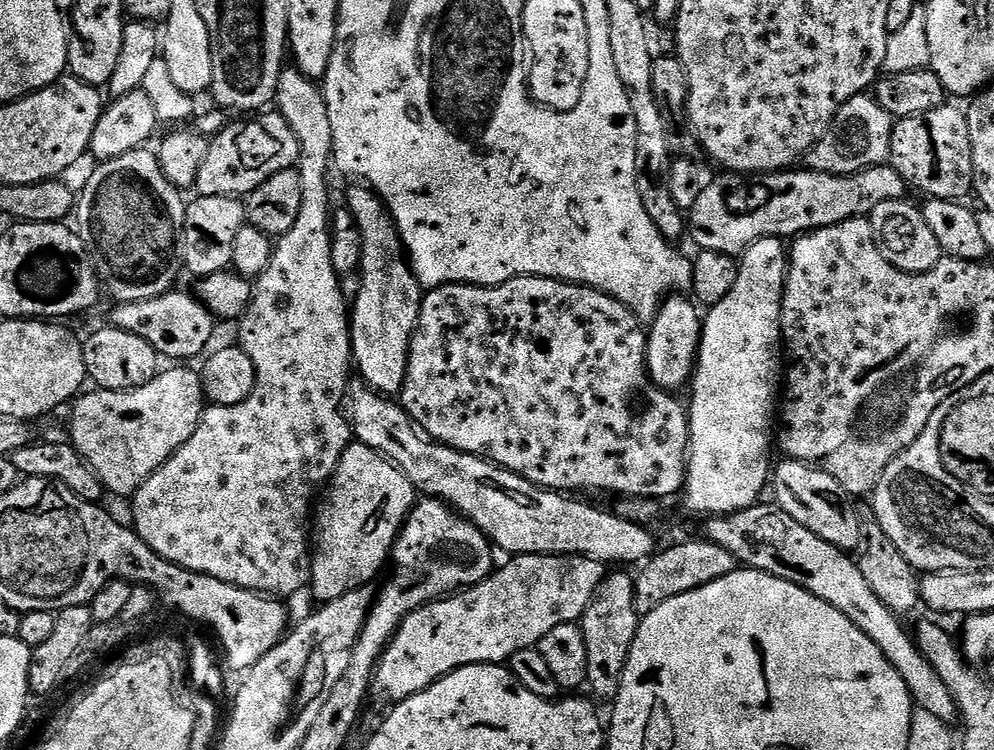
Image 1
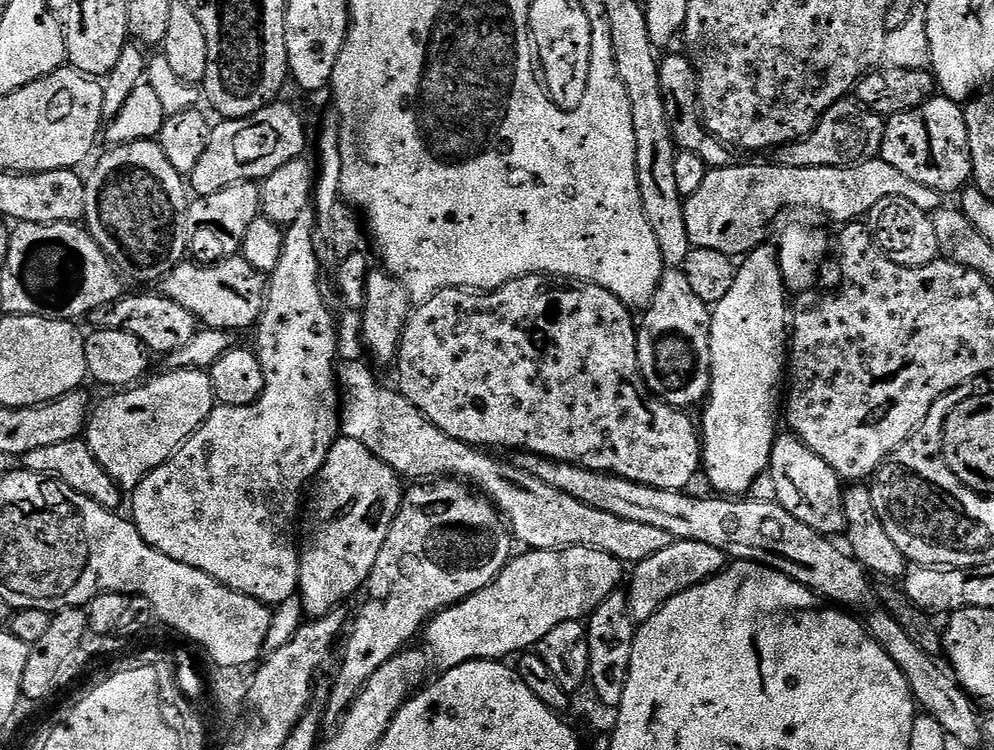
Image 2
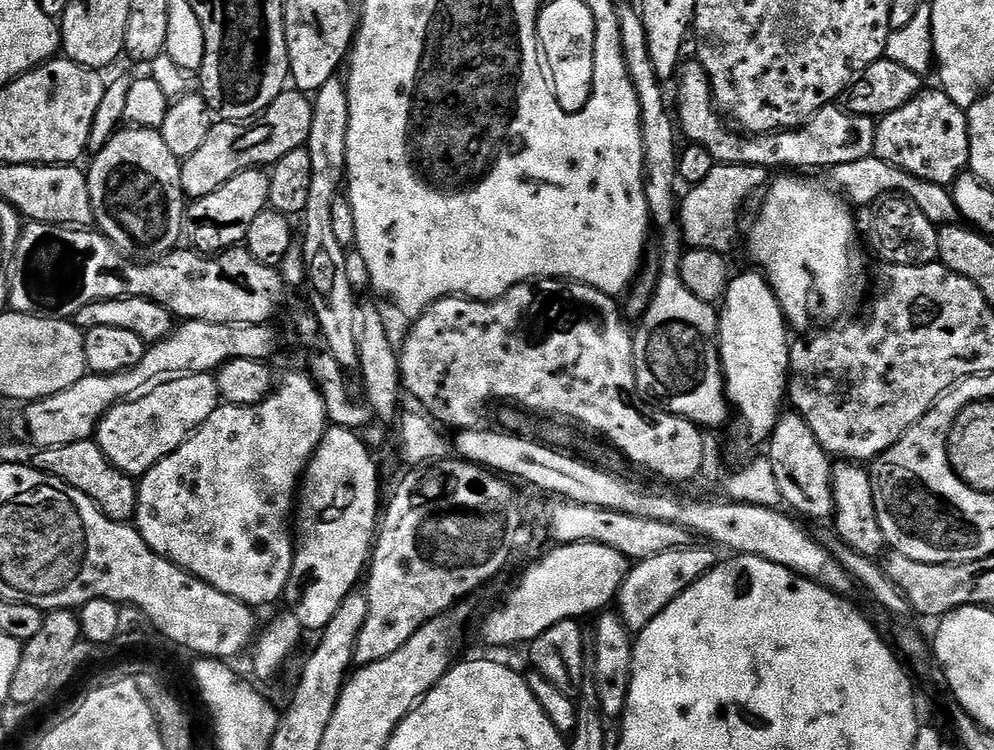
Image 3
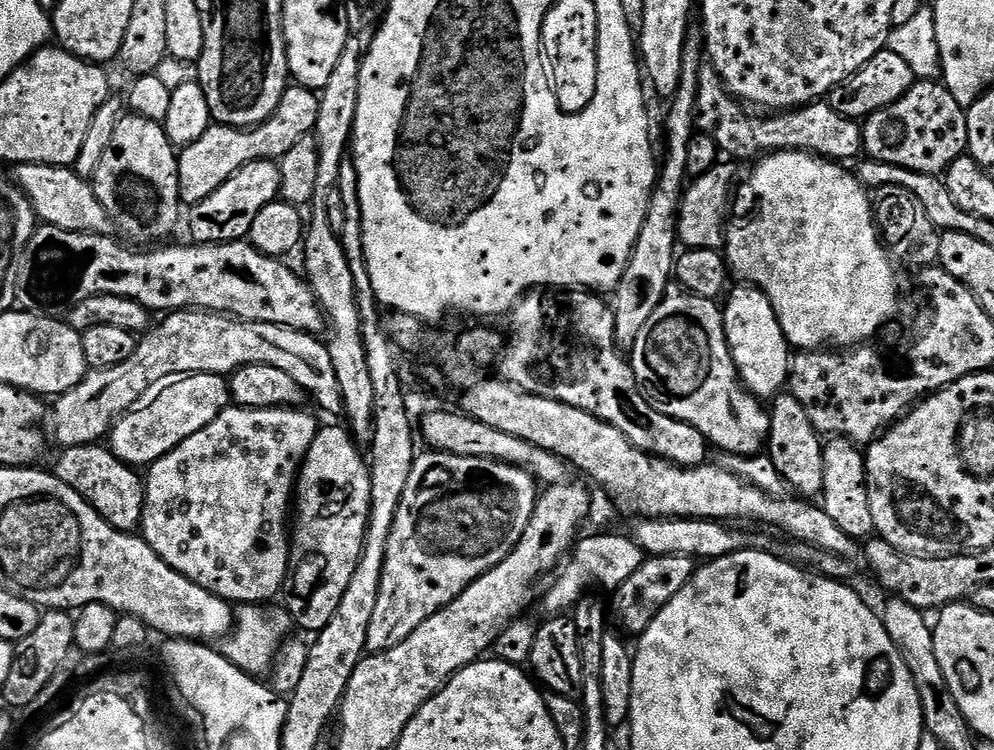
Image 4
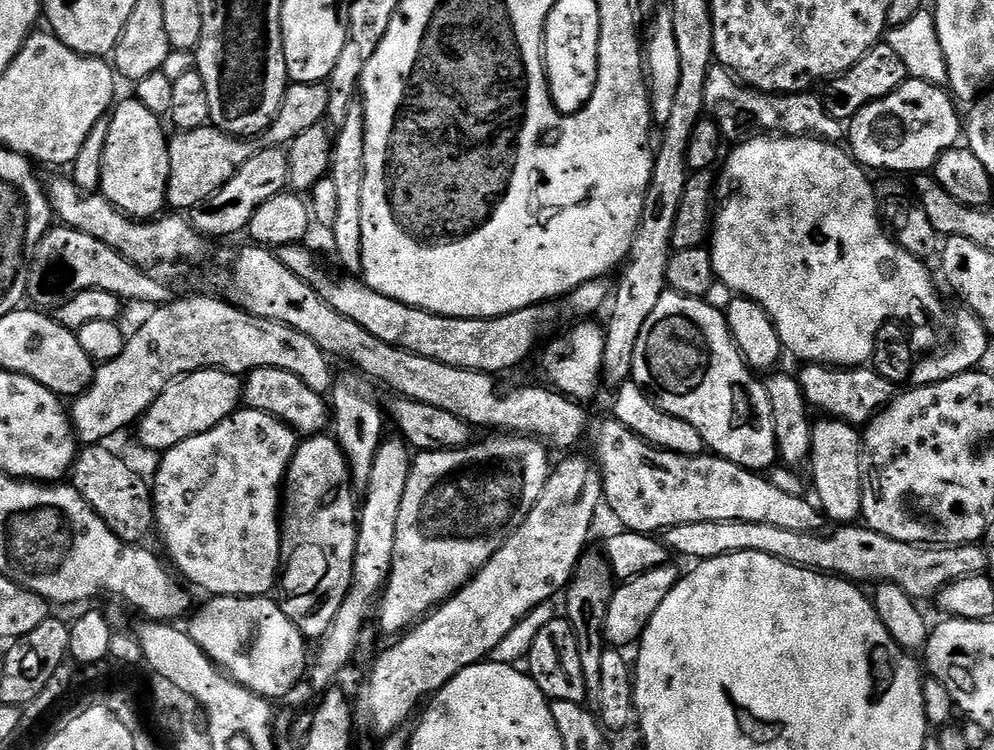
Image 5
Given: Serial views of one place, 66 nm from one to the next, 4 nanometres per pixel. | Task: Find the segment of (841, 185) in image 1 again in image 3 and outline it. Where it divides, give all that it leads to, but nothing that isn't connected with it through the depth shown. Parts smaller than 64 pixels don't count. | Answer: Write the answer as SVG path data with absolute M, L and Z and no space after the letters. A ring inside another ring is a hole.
M874 154L862 158L859 162L846 162L842 166L831 169L830 176L832 176L831 187L841 193L853 206L859 204L871 206L883 196L895 194L913 200L922 210L922 214L926 214L926 218L930 218L930 222L934 225L955 224L960 220L958 206L954 206L954 198L945 185L926 182L898 166L890 166L890 162L882 162L882 158ZM717 163L709 176L700 184L691 185L688 193L683 193L678 204L678 219L682 240L688 248L709 248L715 252L731 253L736 239L741 239L740 211L744 203L769 183L770 172L767 168L738 166L737 164Z

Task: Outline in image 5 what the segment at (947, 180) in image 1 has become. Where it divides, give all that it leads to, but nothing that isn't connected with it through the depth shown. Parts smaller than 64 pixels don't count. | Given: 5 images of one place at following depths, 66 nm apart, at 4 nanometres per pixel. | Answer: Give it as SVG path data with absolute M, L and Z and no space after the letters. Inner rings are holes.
M909 78L898 90L870 102L847 121L847 147L868 170L931 173L938 158L961 143L962 116L956 113L956 107L957 101L941 85Z

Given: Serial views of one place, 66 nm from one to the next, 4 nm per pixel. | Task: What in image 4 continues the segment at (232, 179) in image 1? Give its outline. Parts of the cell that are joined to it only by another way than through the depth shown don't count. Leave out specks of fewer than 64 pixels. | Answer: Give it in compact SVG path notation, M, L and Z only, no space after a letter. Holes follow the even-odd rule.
M290 86L284 91L284 96L270 119L257 124L255 128L232 128L229 124L213 123L212 127L206 130L206 134L202 134L202 138L198 138L198 142L186 146L179 153L176 173L180 179L181 201L185 205L191 206L210 198L210 194L214 194L214 190L218 190L218 186L225 184L235 172L242 170L242 166L246 166L250 162L255 160L279 161L280 157L286 154L286 150L290 150L294 146L294 142L302 142L304 136L311 136L315 133L319 101L320 97L313 89Z

